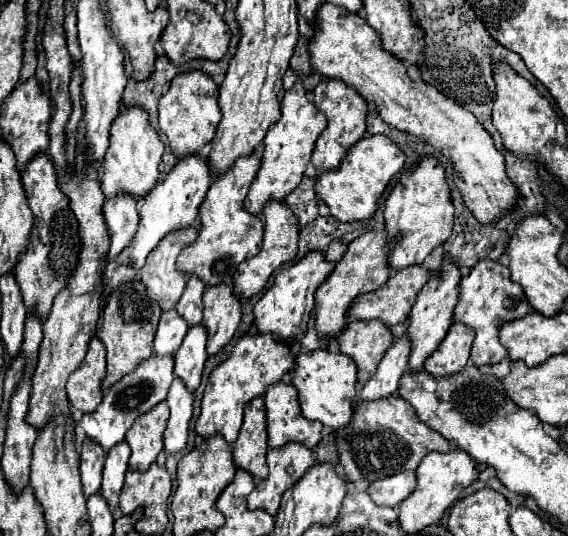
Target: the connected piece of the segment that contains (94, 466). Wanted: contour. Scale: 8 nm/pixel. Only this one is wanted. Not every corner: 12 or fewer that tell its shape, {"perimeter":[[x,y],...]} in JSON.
{"perimeter":[[86,437],[80,475],[86,497],[100,491],[106,451]]}

